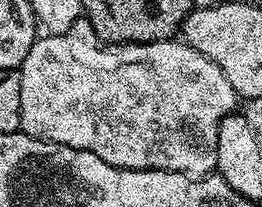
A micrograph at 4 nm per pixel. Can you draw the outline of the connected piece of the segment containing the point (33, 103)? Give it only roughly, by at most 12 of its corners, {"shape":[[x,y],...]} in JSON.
{"shape":[[87,20],[19,67],[20,133],[204,178],[227,76]]}

